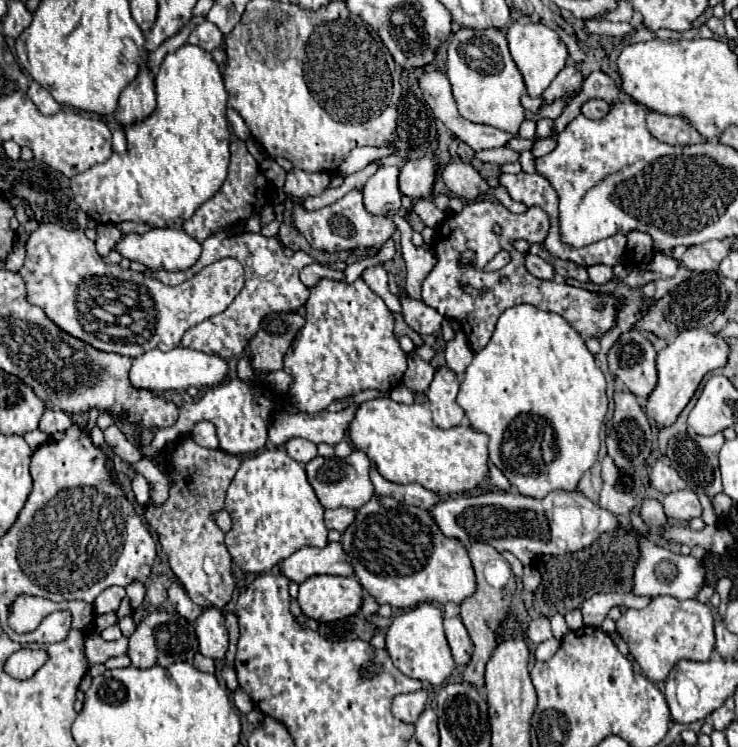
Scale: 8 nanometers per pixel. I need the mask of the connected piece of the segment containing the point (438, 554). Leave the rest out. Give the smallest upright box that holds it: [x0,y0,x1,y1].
[342,494,474,608]

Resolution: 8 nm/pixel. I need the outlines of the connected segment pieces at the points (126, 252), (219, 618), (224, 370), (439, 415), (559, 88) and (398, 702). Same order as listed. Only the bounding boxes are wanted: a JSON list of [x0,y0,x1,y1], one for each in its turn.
[[114,228,202,270],[194,606,228,658],[130,346,228,390],[426,366,464,428],[542,62,584,104],[392,690,426,724]]

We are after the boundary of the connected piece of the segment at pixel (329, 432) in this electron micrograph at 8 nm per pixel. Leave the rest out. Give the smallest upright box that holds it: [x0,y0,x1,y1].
[268,406,356,446]

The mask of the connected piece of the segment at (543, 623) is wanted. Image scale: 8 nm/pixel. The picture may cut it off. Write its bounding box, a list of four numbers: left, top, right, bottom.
[528,618,552,644]

